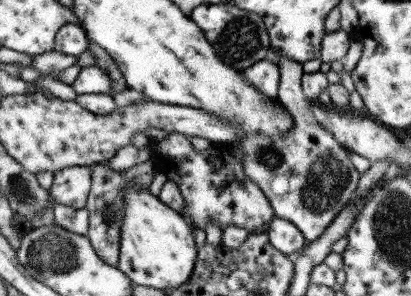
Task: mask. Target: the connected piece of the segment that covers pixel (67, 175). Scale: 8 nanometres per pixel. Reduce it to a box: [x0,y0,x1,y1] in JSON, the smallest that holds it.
[50,166,92,209]

